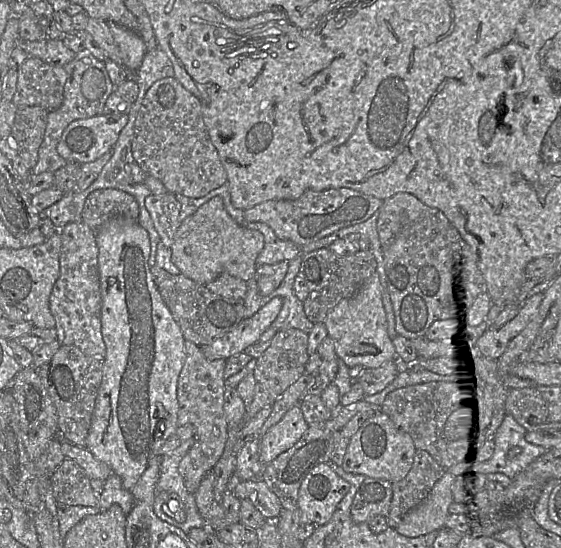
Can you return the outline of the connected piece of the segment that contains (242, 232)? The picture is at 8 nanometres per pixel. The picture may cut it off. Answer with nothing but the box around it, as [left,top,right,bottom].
[170,196,263,286]

